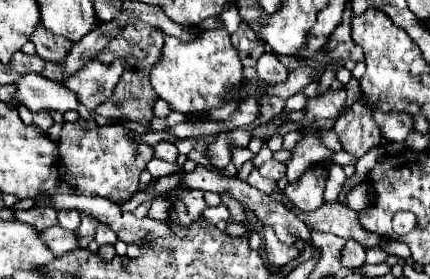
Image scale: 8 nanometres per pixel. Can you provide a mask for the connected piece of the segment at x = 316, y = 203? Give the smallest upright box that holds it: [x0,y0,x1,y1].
[284,164,328,211]

